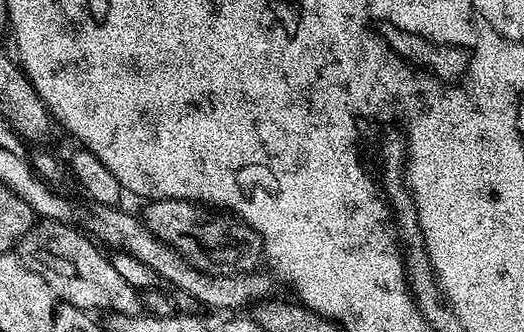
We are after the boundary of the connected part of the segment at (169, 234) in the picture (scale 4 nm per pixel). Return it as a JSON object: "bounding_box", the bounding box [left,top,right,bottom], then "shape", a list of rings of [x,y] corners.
{"bounding_box":[144,200,263,276],"shape":[[[152,200],[145,205],[144,223],[160,242],[172,246],[201,272],[217,276],[244,276],[263,263],[262,240],[256,230],[225,210],[211,210],[192,200]]]}

